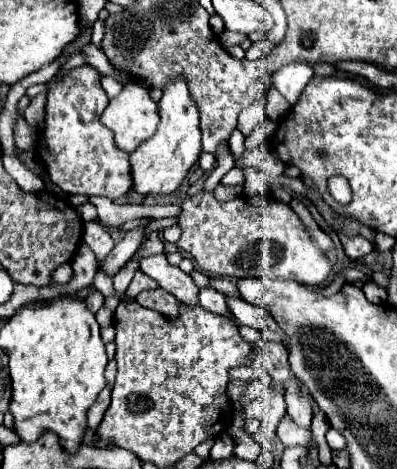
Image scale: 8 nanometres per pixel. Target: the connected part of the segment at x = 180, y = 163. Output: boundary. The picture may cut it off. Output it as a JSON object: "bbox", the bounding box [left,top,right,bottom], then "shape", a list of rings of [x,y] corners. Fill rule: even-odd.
{"bbox":[131,76,201,194],"shape":[[[185,76],[169,80],[163,88],[159,106],[159,126],[155,136],[145,140],[131,154],[133,168],[133,188],[141,194],[169,194],[175,192],[183,182],[187,170],[197,162],[201,154],[201,128],[199,128],[199,108],[187,88]]]}

